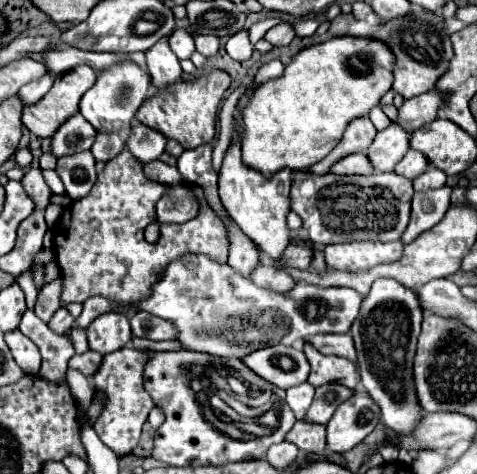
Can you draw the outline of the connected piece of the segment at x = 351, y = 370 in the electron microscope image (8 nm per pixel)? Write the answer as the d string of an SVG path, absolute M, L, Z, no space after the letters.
M310 342L304 344L304 354L312 366L308 382L312 386L324 386L328 382L346 382L348 388L356 388L360 382L358 368L340 356L324 356Z

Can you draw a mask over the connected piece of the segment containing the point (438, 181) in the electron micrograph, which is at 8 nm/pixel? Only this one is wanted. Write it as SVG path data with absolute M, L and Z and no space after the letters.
M430 166L420 178L414 180L414 190L416 192L428 192L428 190L442 188L444 184L446 184L446 174L442 170L436 170L434 166Z

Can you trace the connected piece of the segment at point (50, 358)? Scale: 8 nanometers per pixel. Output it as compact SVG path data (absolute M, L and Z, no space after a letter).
M30 310L24 312L20 332L28 336L42 354L42 366L38 376L46 382L66 382L68 360L74 356L74 348L66 336L58 336Z

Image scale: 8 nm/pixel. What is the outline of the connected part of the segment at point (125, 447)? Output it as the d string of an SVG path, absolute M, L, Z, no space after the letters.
M124 346L116 352L110 352L102 358L102 364L98 370L92 374L92 386L96 392L104 396L104 406L94 422L94 430L100 436L100 440L116 454L116 456L126 456L130 454L140 440L142 424L146 422L148 412L154 408L152 398L148 392L142 388L142 368L144 368L144 358L146 354L132 348Z

